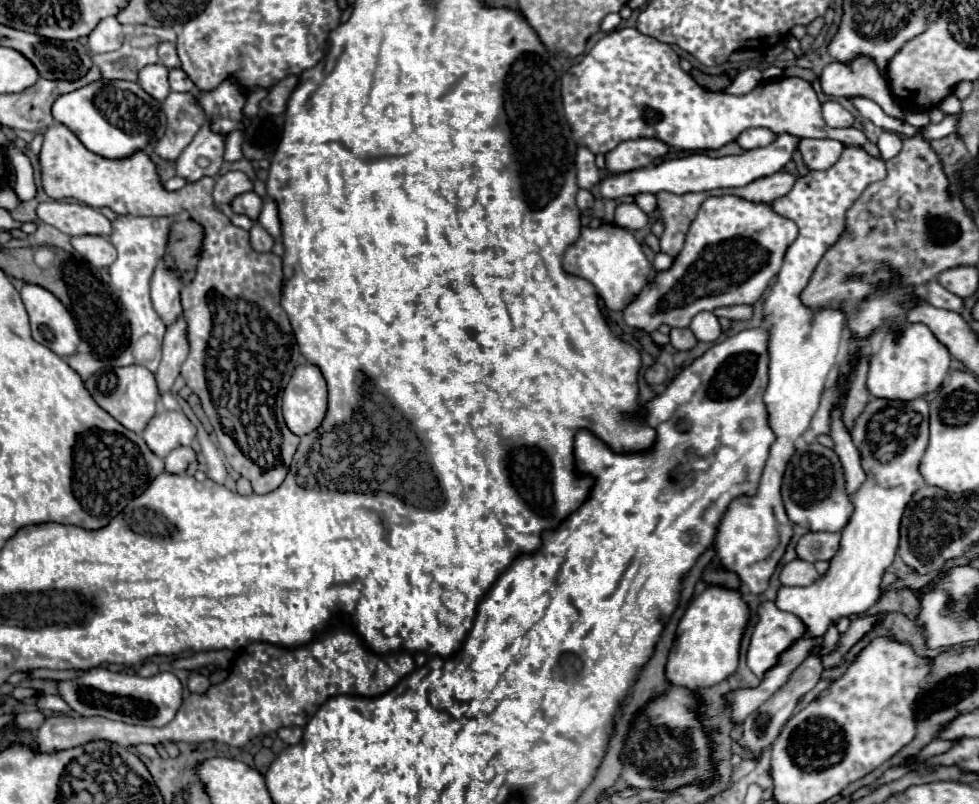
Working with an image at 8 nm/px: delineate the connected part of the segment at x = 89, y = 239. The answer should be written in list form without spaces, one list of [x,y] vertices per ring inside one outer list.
[[[80,235],[72,237],[72,247],[94,267],[110,267],[116,261],[116,249],[102,235]]]

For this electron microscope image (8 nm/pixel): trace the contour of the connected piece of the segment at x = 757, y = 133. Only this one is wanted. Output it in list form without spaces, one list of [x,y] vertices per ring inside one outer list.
[[[758,127],[758,129],[744,131],[736,141],[742,149],[758,149],[758,147],[766,147],[768,143],[772,143],[772,139],[776,139],[774,131]]]

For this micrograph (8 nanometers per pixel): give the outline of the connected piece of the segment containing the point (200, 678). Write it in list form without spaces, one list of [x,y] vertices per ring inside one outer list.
[[[196,671],[190,673],[190,677],[188,677],[188,689],[190,689],[192,693],[204,693],[208,687],[210,687],[208,677],[204,677],[204,675],[196,673]]]

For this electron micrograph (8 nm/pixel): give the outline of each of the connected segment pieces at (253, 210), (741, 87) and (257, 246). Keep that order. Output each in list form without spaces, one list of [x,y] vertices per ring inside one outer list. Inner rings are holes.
[[[254,191],[250,193],[242,193],[232,201],[232,211],[240,213],[240,215],[248,215],[252,221],[258,221],[258,215],[262,211],[262,197],[256,195]]]
[[[750,67],[750,69],[740,71],[726,91],[732,95],[744,95],[744,93],[750,93],[760,81],[762,81],[762,73],[758,69]]]
[[[254,223],[254,227],[248,231],[250,233],[250,243],[254,251],[270,251],[274,245],[274,239],[266,233],[266,229],[260,223]]]

